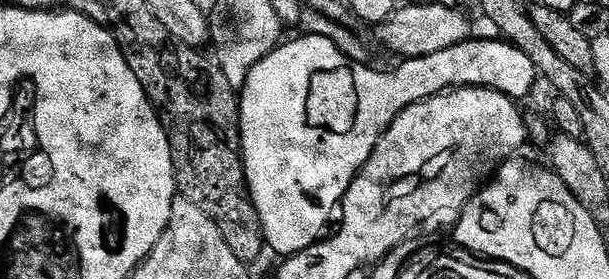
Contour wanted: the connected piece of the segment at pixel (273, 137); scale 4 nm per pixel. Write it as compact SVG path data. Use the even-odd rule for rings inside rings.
M306 35L296 36L296 41L284 40L272 53L265 55L261 63L257 63L247 76L247 81L239 93L239 142L243 148L243 170L247 176L247 190L251 193L251 198L255 204L255 210L259 216L259 222L263 228L263 239L268 250L280 253L280 258L286 259L292 253L305 251L316 241L324 236L327 224L331 221L331 216L336 216L347 189L353 183L353 179L362 169L363 165L371 158L371 153L375 150L375 145L383 138L383 132L395 121L395 116L408 105L416 105L430 97L436 97L438 93L446 93L453 89L496 89L498 93L504 93L512 99L527 99L530 95L530 87L537 80L537 74L533 67L533 62L525 56L525 51L521 51L517 46L509 41L476 41L468 39L449 47L445 51L437 51L433 55L424 57L413 57L403 59L398 62L392 73L382 73L379 69L370 69L370 64L350 61L345 54L339 50L329 39L324 37L308 37Z

